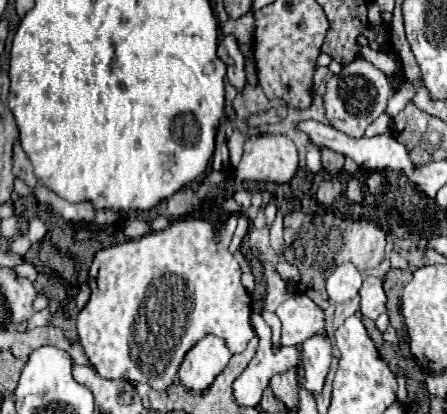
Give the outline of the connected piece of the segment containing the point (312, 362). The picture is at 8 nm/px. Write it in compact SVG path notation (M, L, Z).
M313 336L301 344L303 348L303 382L301 388L305 388L309 394L317 396L323 390L325 378L329 374L331 366L331 342L325 336Z

